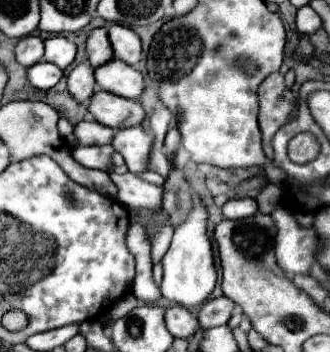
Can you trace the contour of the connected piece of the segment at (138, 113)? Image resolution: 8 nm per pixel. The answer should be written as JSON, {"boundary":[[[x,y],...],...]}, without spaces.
{"boundary":[[[107,91],[93,93],[89,101],[89,113],[95,117],[95,121],[111,129],[133,127],[145,119],[145,111],[137,101],[123,99]]]}

